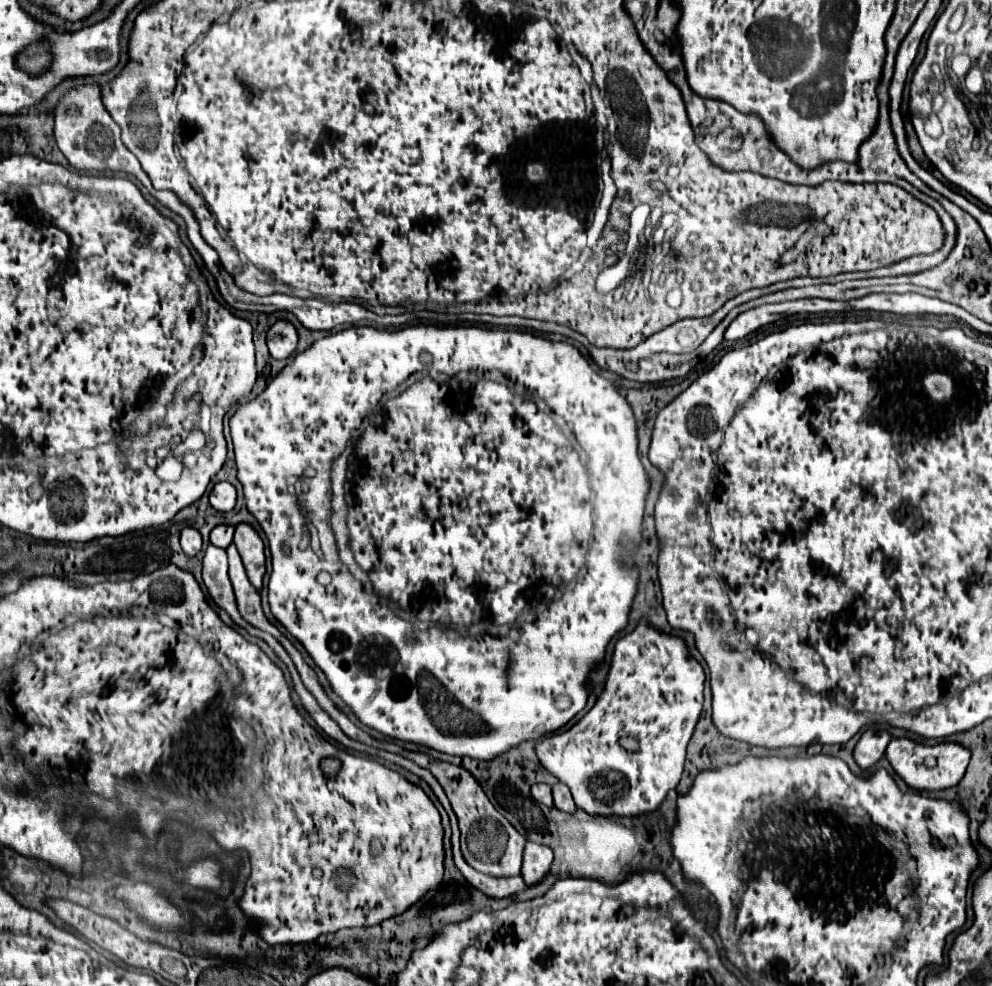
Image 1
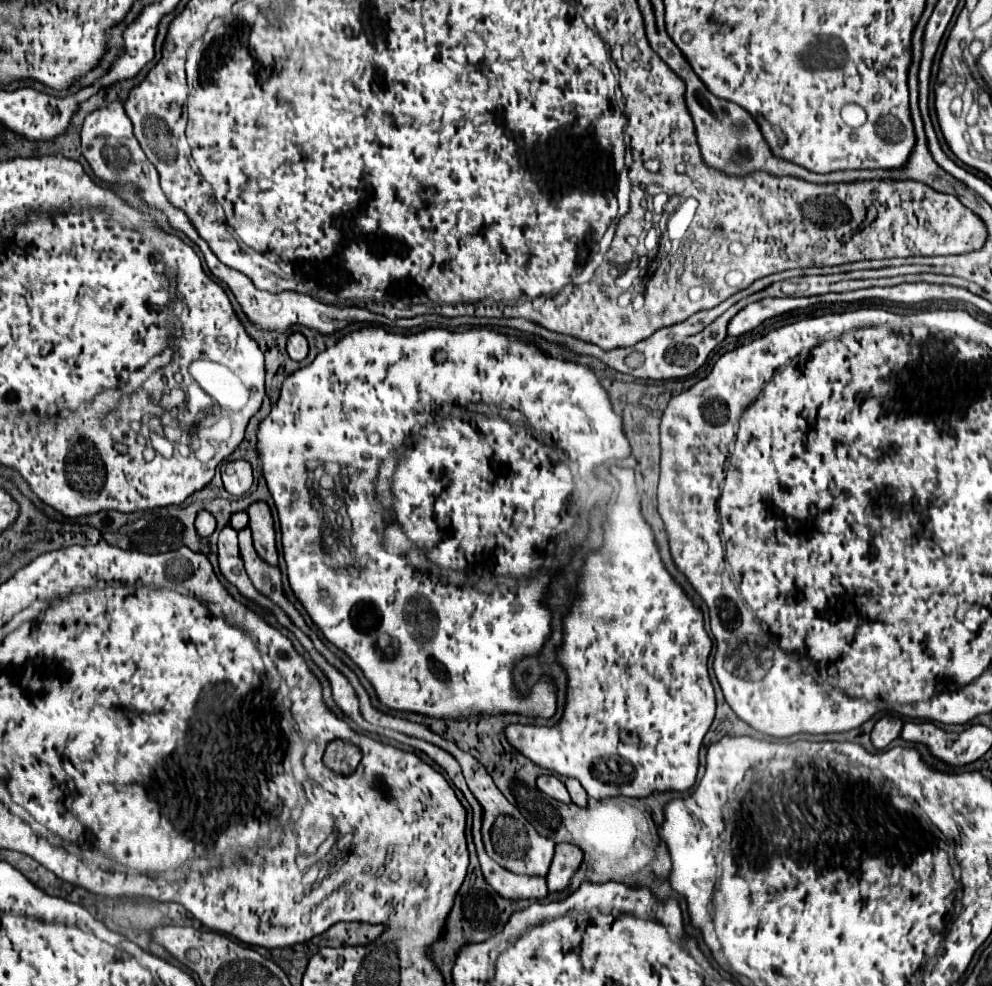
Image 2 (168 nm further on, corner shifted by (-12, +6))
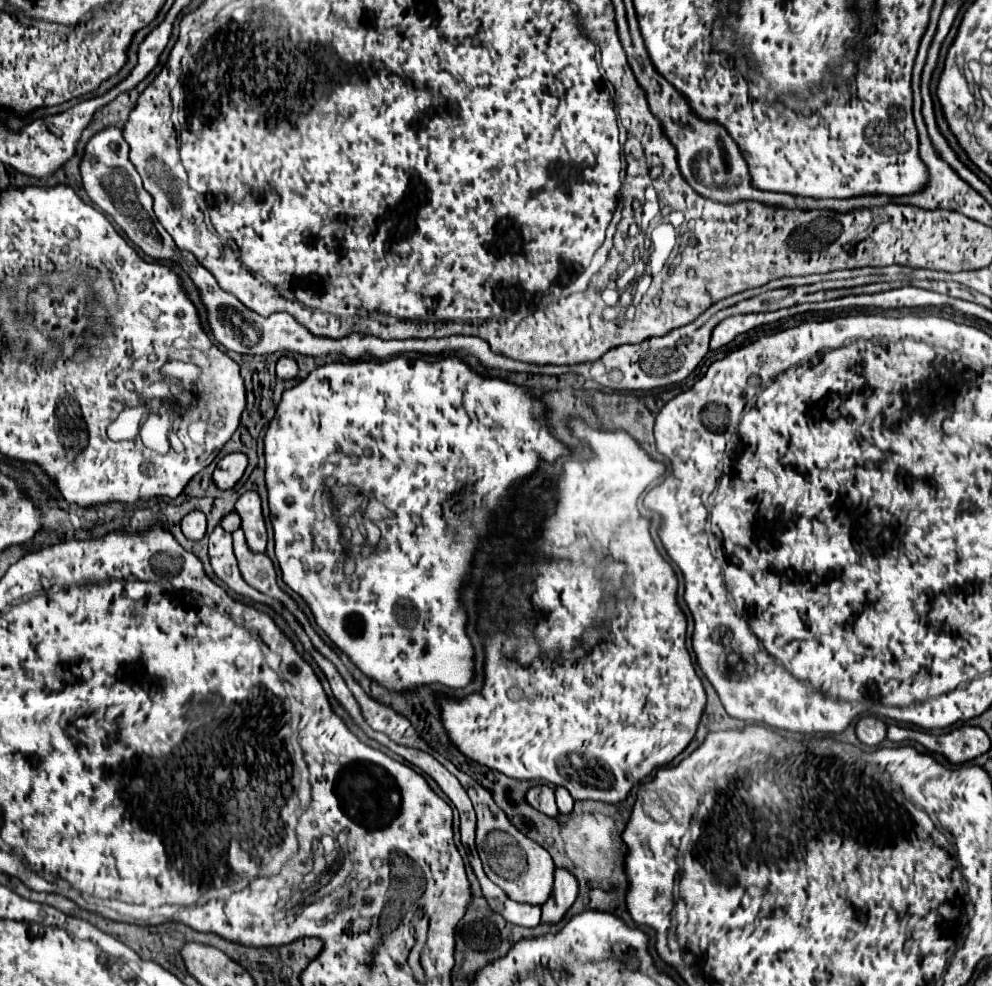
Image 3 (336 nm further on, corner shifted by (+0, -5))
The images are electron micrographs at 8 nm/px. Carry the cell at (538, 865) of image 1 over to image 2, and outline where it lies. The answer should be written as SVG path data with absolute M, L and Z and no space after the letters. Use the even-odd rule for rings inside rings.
M568 843L556 845L554 861L552 861L550 873L546 877L548 889L552 893L564 891L570 885L570 879L574 877L576 869L580 867L580 861L582 861L582 851L576 845L568 845Z

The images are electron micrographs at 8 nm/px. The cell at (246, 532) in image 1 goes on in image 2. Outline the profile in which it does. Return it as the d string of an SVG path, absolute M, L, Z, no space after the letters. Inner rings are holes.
M256 501L248 507L250 515L250 529L254 537L254 547L262 559L266 559L270 565L278 565L278 551L276 551L276 531L274 531L274 519L270 513L268 503Z

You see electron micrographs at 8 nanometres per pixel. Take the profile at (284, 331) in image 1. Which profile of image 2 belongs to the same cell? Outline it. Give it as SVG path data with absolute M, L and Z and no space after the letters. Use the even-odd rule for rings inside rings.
M292 333L288 337L288 355L292 361L304 361L308 355L308 343L302 333Z

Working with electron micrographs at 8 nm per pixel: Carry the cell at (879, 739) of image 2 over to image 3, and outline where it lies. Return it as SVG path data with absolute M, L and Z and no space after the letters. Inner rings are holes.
M864 716L856 724L856 736L866 746L878 746L886 740L886 722L876 716Z

